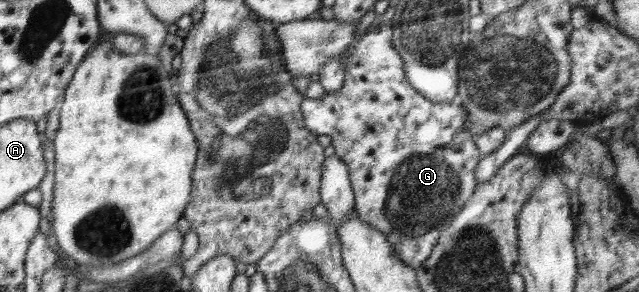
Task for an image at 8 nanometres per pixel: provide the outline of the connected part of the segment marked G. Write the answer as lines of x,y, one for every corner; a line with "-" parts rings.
392,23
372,27
350,49
344,69
343,86
337,92
325,92
321,98
305,98
301,113
305,127
318,135
331,137
335,155
348,167
354,191
354,207
363,218
379,230
404,264
417,269
431,255
442,231
463,209
476,188
475,167
482,154
475,146
475,135
467,128
467,110
455,99
435,102
425,98
406,81
403,59
392,45

